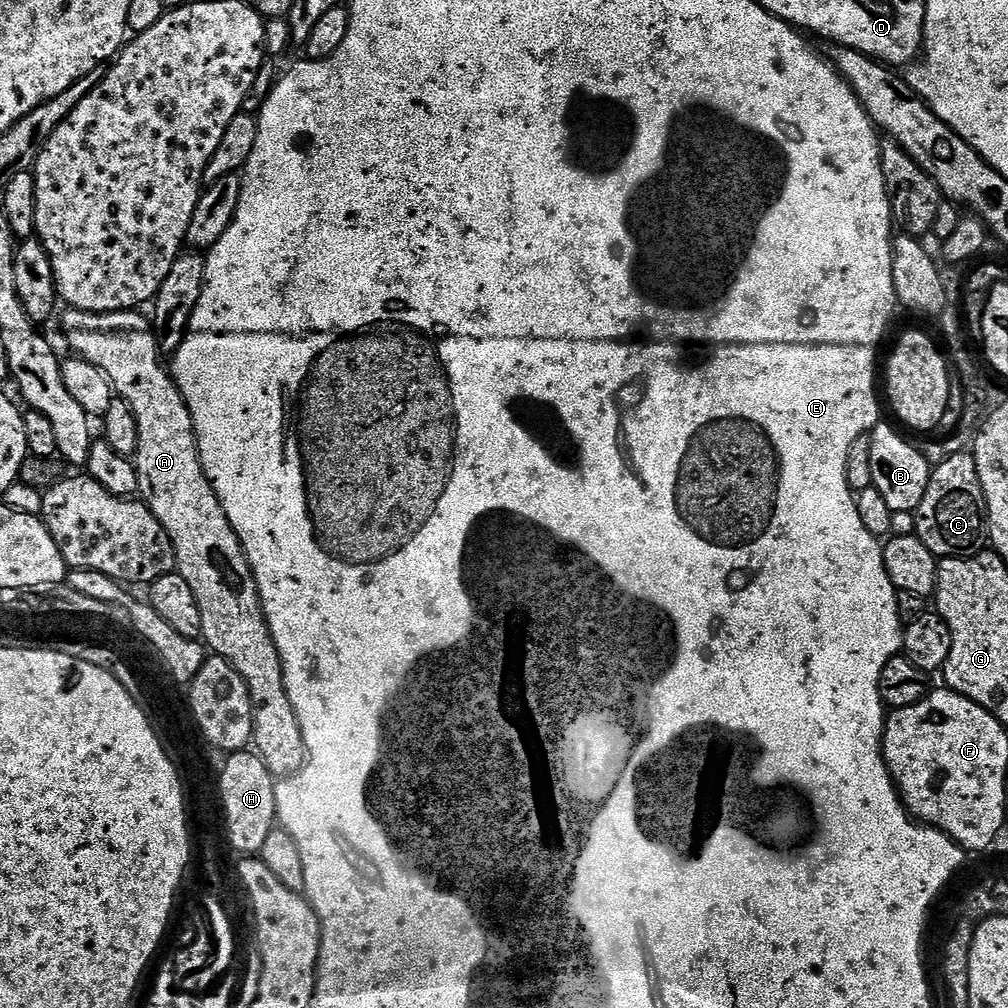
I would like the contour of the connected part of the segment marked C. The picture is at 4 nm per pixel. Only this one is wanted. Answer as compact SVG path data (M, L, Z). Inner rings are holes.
M971 451L956 452L932 468L926 494L915 510L916 532L937 558L975 556L986 544L988 522L984 507L984 491L978 478L978 466Z

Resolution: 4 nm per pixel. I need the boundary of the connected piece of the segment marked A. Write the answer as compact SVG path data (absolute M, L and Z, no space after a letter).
M68 310L65 313L64 328L68 331L69 346L76 351L73 353L105 372L115 395L132 407L132 413L138 422L138 450L134 463L140 483L139 495L167 530L176 551L178 574L186 578L186 582L190 582L190 590L194 590L198 598L198 606L202 610L203 643L215 655L232 664L234 670L238 670L238 674L242 674L242 678L248 683L248 693L252 699L252 740L255 751L266 762L273 777L293 776L304 767L308 751L296 711L284 689L284 667L264 617L260 591L256 589L256 576L248 565L248 553L240 545L238 534L228 521L224 507L220 505L220 498L212 489L211 480L204 473L204 465L200 463L200 450L196 447L192 411L166 364L164 368L160 361L162 353L153 325L149 317L147 320L146 317L139 316L141 313L136 310L102 313Z

